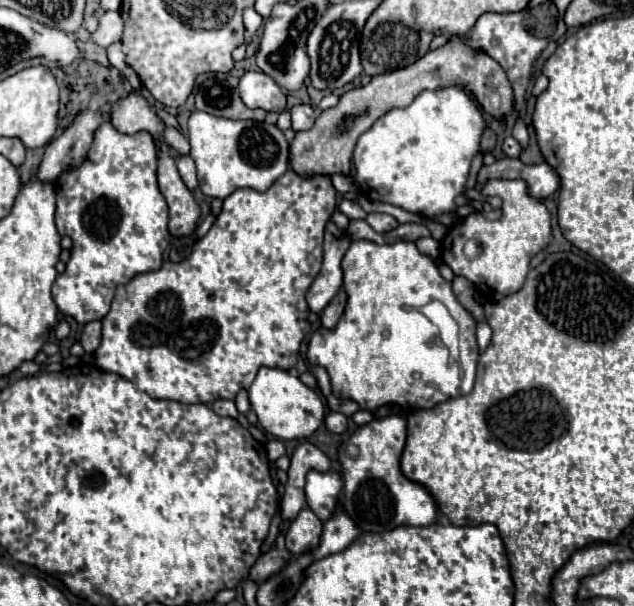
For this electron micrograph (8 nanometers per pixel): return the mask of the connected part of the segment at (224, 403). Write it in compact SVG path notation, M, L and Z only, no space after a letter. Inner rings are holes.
M223 398L215 400L211 404L211 410L219 416L229 416L229 418L237 418L237 414L239 414L237 408L235 408L235 402L233 400L223 400Z

